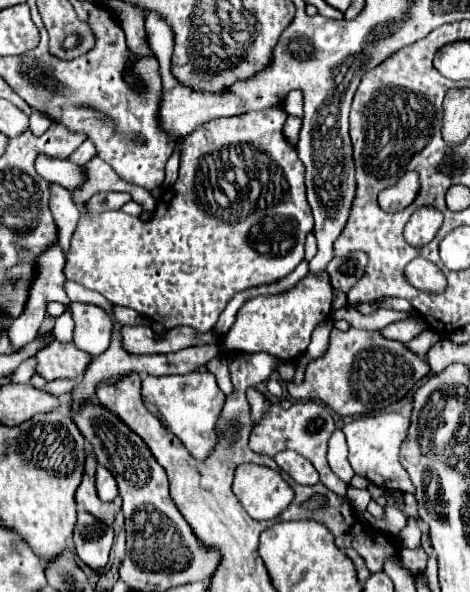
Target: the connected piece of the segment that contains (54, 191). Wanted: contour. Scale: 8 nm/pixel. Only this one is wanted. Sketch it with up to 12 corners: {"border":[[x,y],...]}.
{"border":[[49,185],[49,209],[57,225],[57,243],[69,251],[79,209],[71,193]]}

